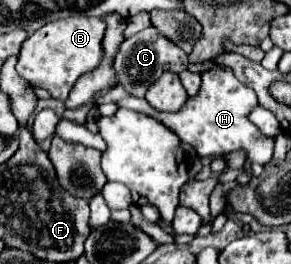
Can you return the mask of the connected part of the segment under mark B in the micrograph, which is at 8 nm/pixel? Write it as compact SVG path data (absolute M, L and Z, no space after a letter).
M64 18L52 20L46 26L38 28L20 50L18 72L30 84L36 84L50 92L52 98L64 102L78 76L94 70L102 58L102 38L106 24L100 18Z

